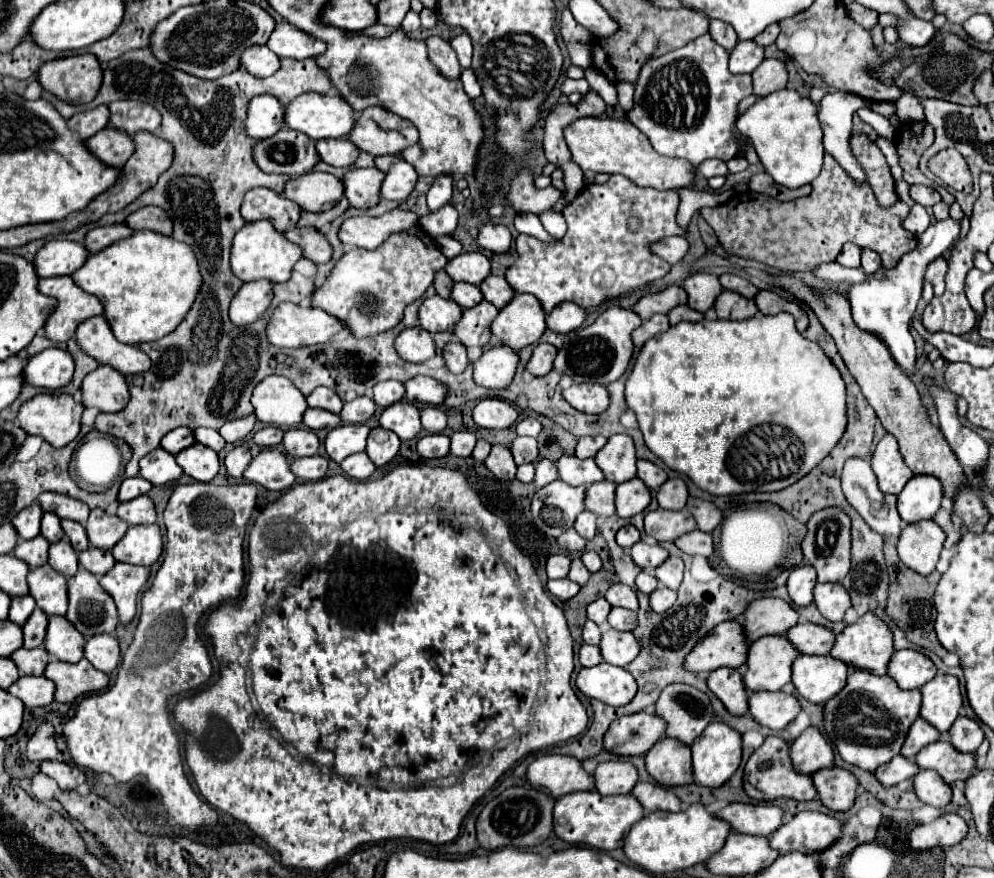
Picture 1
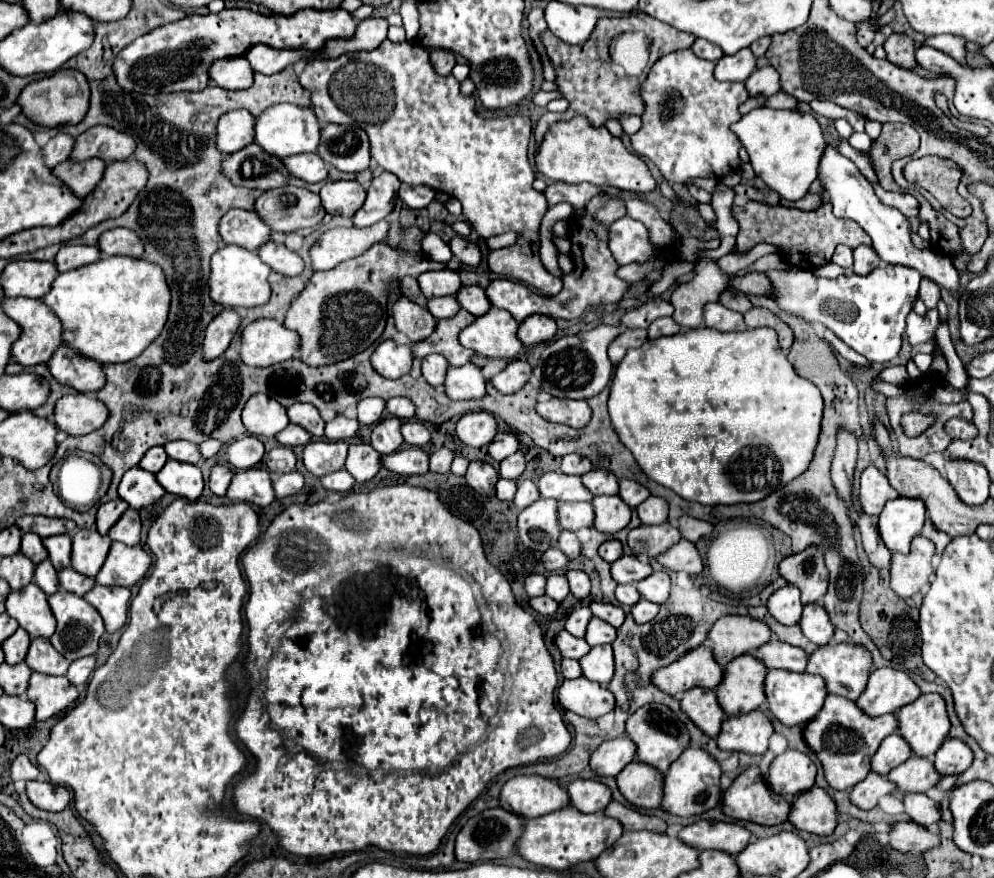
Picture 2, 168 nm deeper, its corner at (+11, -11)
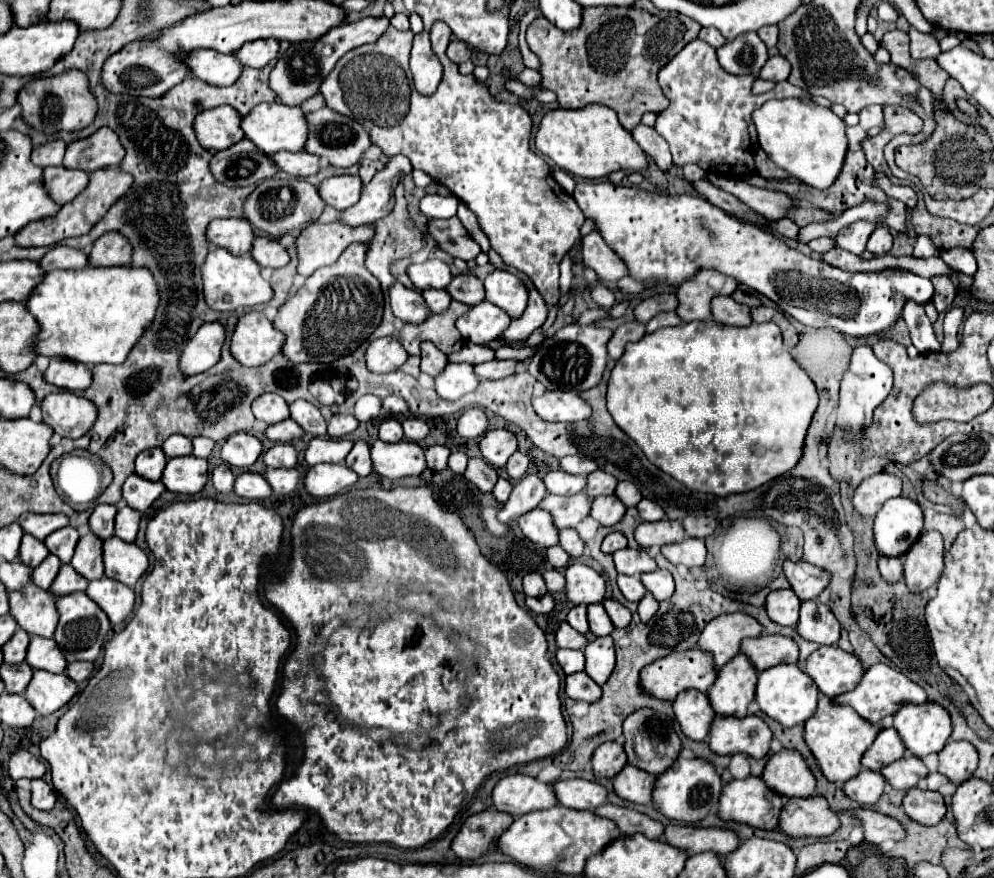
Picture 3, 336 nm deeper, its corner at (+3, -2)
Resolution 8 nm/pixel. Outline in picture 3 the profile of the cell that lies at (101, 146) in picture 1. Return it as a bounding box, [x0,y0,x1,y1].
[43,165,89,205]

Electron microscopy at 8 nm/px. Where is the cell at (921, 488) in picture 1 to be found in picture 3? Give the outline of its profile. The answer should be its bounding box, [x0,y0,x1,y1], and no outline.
[873,497,923,557]

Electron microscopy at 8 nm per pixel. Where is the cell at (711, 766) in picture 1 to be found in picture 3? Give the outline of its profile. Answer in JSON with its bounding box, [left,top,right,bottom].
[653,759,721,825]

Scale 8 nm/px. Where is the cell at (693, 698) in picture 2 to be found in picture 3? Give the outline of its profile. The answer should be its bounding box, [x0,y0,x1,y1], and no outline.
[673,689,715,741]

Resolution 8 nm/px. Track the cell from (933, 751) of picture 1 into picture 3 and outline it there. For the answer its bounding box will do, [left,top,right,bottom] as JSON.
[881,755,927,789]

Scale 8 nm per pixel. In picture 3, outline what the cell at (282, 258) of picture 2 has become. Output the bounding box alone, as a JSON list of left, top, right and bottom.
[251,237,289,267]

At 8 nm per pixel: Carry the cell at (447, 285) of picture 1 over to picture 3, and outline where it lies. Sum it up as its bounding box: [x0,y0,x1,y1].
[391,259,411,287]

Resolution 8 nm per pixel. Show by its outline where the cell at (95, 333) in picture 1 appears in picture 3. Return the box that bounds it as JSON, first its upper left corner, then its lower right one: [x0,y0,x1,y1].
[43,359,91,391]

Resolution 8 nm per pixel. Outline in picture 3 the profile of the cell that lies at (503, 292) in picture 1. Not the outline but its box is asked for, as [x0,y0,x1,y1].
[445,273,485,305]

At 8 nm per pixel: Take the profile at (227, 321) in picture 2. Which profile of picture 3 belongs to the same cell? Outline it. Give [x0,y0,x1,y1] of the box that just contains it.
[179,323,225,377]

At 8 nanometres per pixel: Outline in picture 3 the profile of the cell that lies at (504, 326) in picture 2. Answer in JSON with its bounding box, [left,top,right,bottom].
[455,301,511,343]

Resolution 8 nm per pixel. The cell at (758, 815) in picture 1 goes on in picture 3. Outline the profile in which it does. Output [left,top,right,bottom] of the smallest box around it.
[663,825,739,857]

